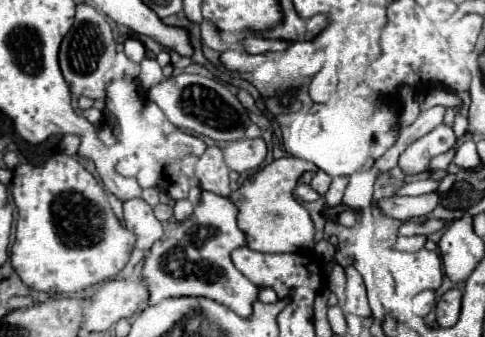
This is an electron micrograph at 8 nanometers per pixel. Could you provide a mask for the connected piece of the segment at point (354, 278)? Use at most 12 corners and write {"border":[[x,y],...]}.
{"border":[[346,268],[346,310],[370,316],[364,280]]}

